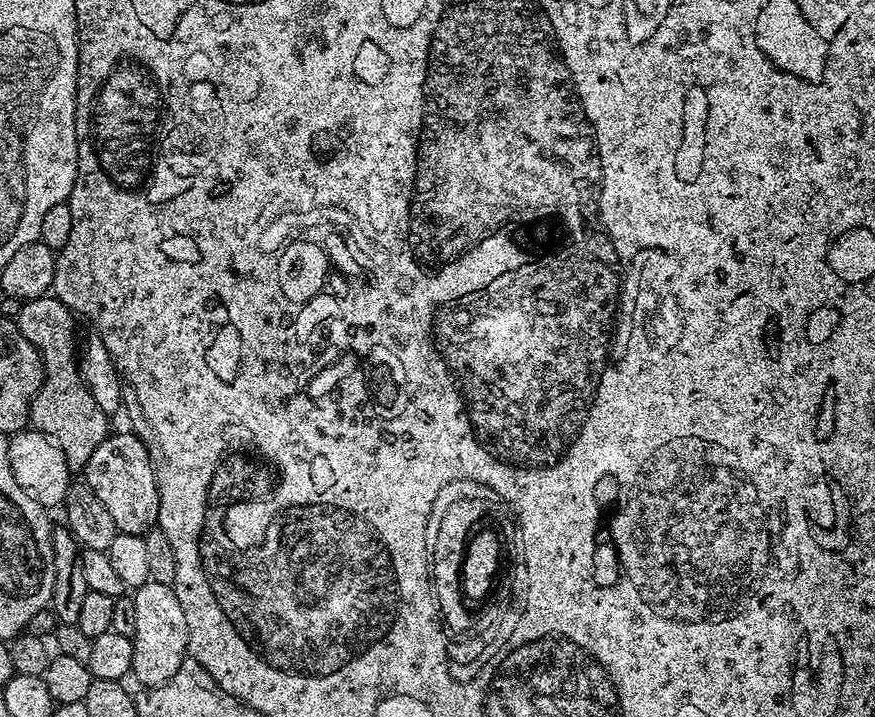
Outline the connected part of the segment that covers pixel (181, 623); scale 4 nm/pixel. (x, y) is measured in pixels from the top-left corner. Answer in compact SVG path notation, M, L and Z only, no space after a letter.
M153 579L135 589L132 601L138 623L132 639L134 658L131 675L137 676L144 683L145 689L157 688L170 682L170 678L178 674L182 662L188 656L186 614L182 611L182 602L178 602L175 587L170 584L160 584Z

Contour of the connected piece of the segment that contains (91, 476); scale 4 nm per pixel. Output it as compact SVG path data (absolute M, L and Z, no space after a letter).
M113 431L90 454L82 473L83 479L98 494L102 506L110 510L114 517L117 533L125 532L135 536L144 536L153 531L160 523L160 482L158 471L152 465L152 456L148 448L132 432Z

